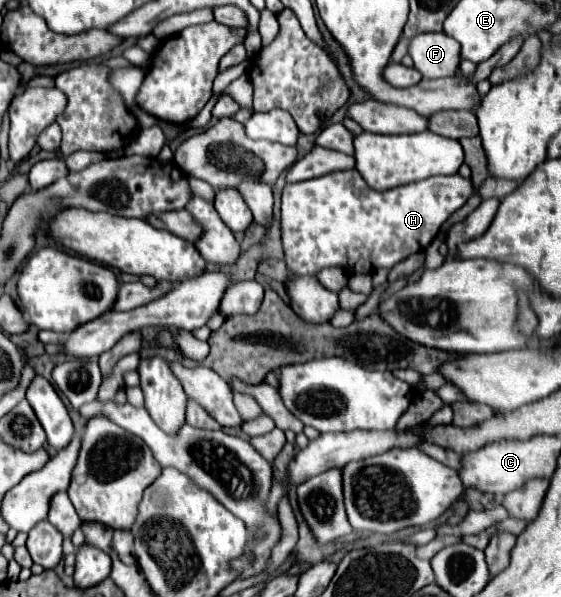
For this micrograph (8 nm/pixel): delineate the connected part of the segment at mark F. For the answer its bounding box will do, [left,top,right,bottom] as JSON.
[409,32,461,78]

